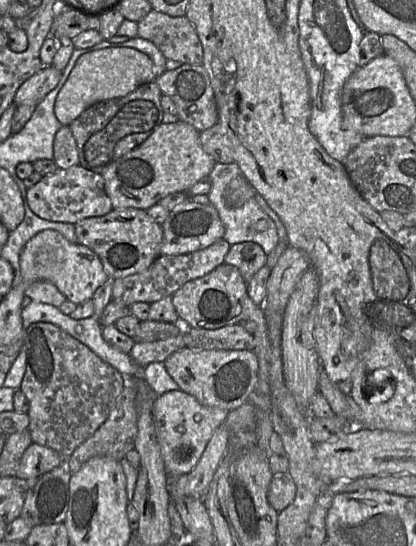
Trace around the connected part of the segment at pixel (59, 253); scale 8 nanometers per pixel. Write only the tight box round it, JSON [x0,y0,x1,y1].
[20,230,109,305]

